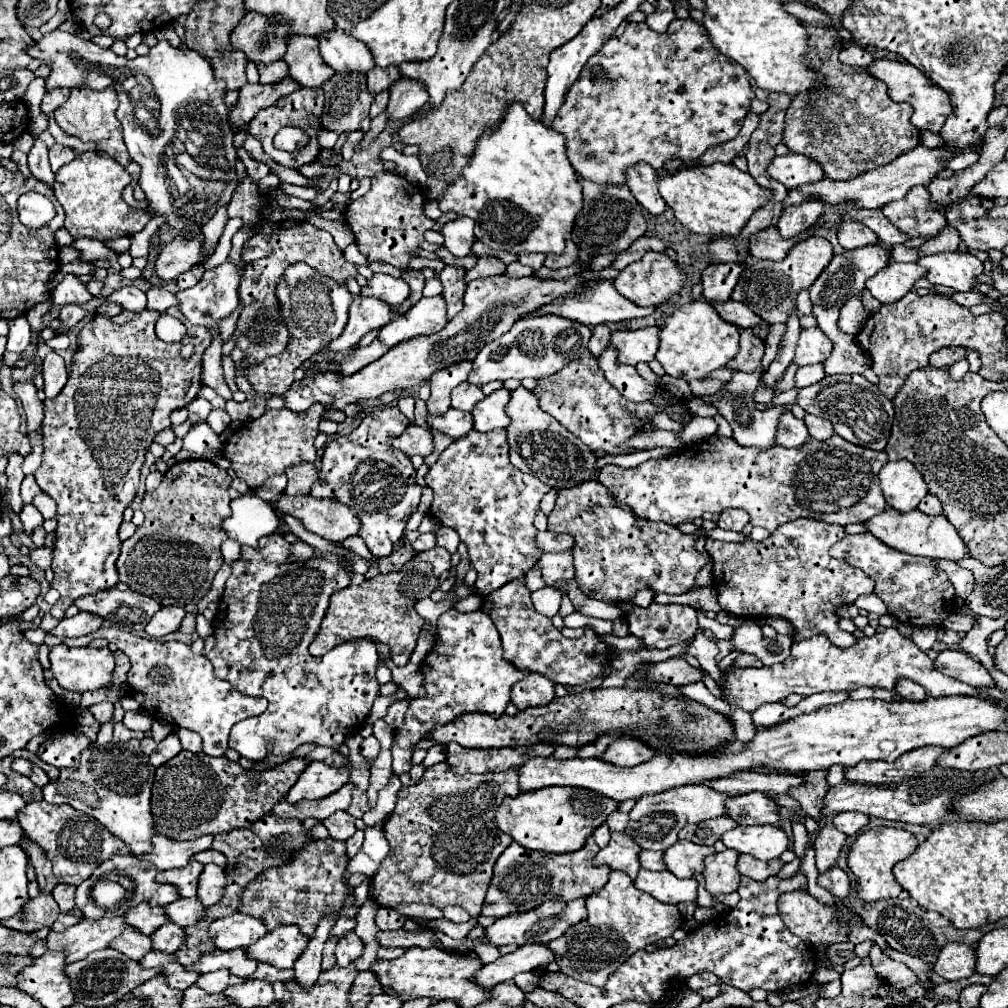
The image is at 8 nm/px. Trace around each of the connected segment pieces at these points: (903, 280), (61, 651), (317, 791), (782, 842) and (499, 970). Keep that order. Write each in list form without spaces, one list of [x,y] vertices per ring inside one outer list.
[[[892,263],[876,273],[876,277],[868,279],[866,289],[870,289],[880,303],[896,303],[912,291],[914,283],[924,275],[926,273],[918,263]]]
[[[56,645],[50,651],[50,671],[66,691],[94,691],[110,683],[114,671],[114,653],[92,647]]]
[[[310,763],[288,791],[288,801],[298,803],[304,799],[322,799],[348,783],[346,767],[328,767],[326,763]]]
[[[750,825],[736,827],[722,835],[722,843],[744,855],[752,855],[760,861],[780,857],[788,849],[786,833],[776,825]]]
[[[528,943],[528,945],[522,945],[518,951],[510,955],[502,955],[496,961],[484,965],[480,971],[476,971],[476,977],[472,977],[472,981],[484,989],[492,989],[494,985],[508,981],[518,973],[534,971],[538,965],[544,965],[550,961],[554,961],[554,957],[546,945]]]

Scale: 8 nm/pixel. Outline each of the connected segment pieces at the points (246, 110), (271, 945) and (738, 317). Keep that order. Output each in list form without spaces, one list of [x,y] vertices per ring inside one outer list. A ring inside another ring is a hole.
[[[286,77],[286,79],[282,79],[278,83],[272,83],[272,85],[260,85],[260,83],[252,85],[252,83],[246,83],[240,89],[238,105],[230,111],[230,123],[238,125],[238,127],[250,123],[252,117],[260,109],[270,107],[274,101],[278,101],[284,95],[290,95],[296,89],[300,89],[300,85],[292,77]]]
[[[282,925],[248,945],[246,955],[248,959],[270,963],[276,969],[292,969],[296,957],[304,951],[304,945],[308,945],[308,937],[298,933],[296,925]]]
[[[724,301],[724,303],[712,303],[712,307],[718,311],[718,315],[732,325],[738,327],[754,327],[760,321],[760,317],[756,317],[756,313],[752,313],[752,309],[744,303],[736,303],[736,301]]]

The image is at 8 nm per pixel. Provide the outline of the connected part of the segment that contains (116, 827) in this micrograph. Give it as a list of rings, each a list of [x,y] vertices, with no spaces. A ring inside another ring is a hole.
[[[140,741],[108,743],[108,747],[86,747],[80,753],[80,765],[60,769],[60,781],[72,781],[72,785],[46,785],[44,799],[48,803],[68,803],[76,811],[92,815],[112,835],[122,839],[134,855],[152,851],[152,813],[150,813],[150,787],[154,767],[148,755],[142,753]]]

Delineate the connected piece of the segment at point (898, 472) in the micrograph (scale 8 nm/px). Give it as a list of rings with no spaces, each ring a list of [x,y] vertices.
[[[890,461],[886,463],[880,473],[880,487],[884,499],[896,511],[914,511],[922,497],[928,493],[924,479],[920,477],[918,469],[910,461]]]

